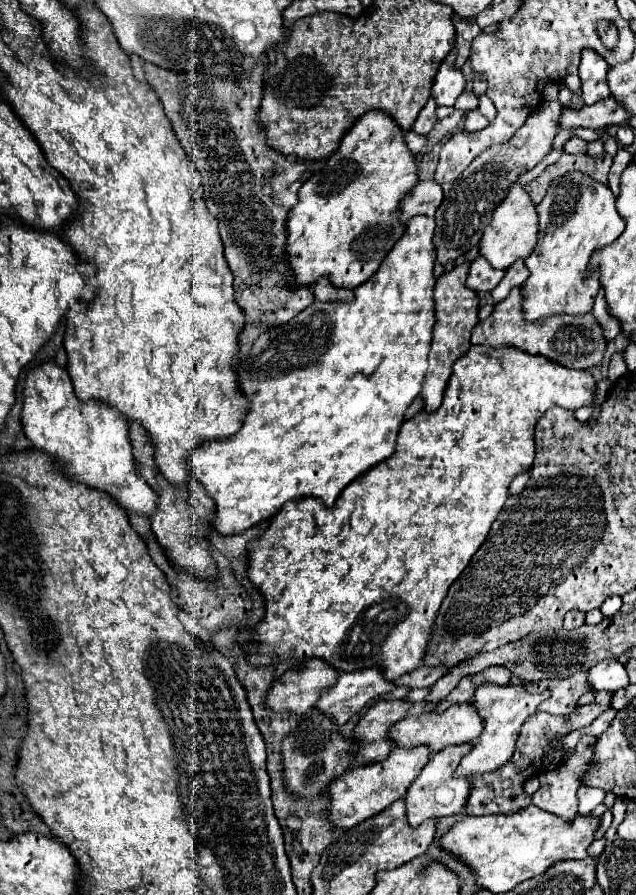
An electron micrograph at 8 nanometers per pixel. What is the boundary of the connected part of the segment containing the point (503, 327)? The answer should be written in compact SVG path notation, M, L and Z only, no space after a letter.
M514 288L500 304L494 306L494 312L480 324L476 324L472 338L472 344L486 344L492 348L518 348L526 354L538 354L546 356L548 360L554 360L566 368L576 370L588 370L602 362L606 340L602 336L602 328L596 324L592 314L586 316L550 316L546 320L526 322L522 318L522 296L520 288Z

